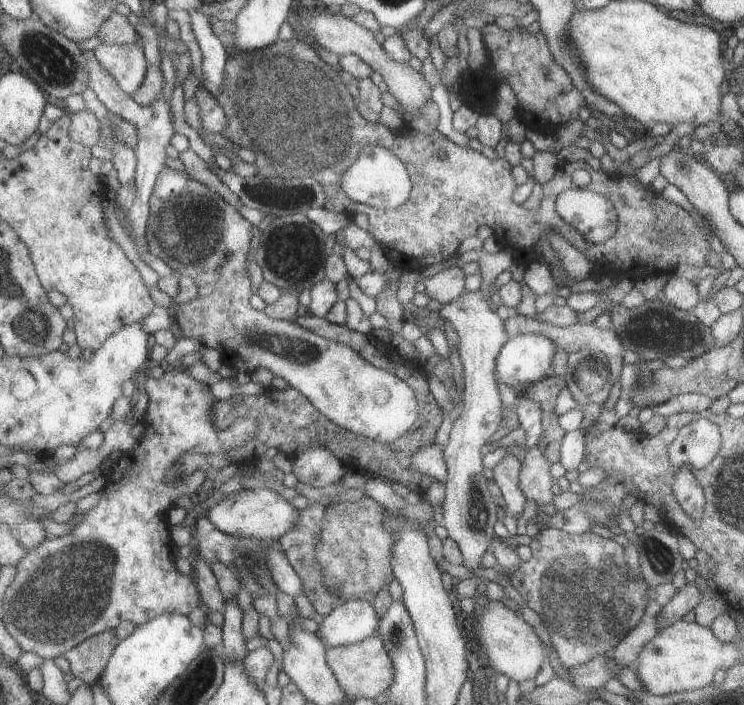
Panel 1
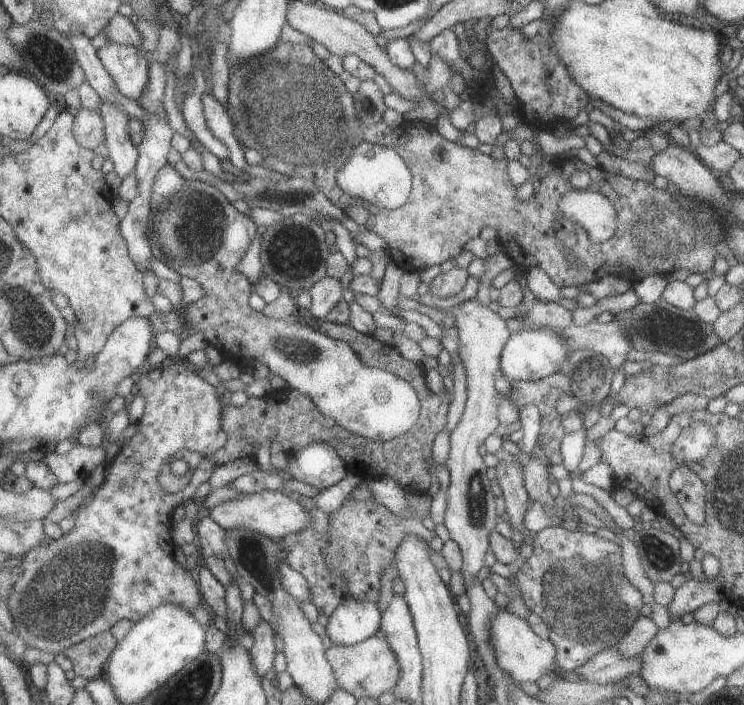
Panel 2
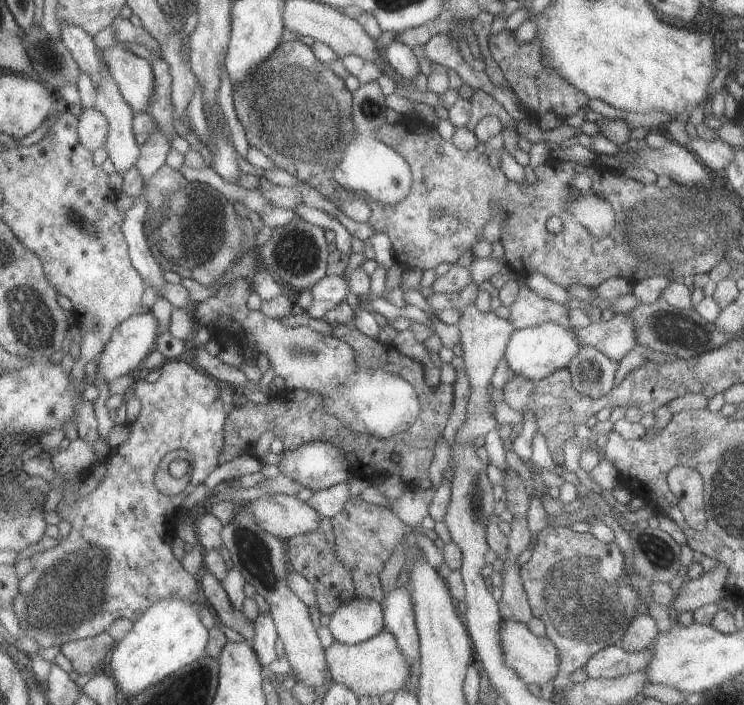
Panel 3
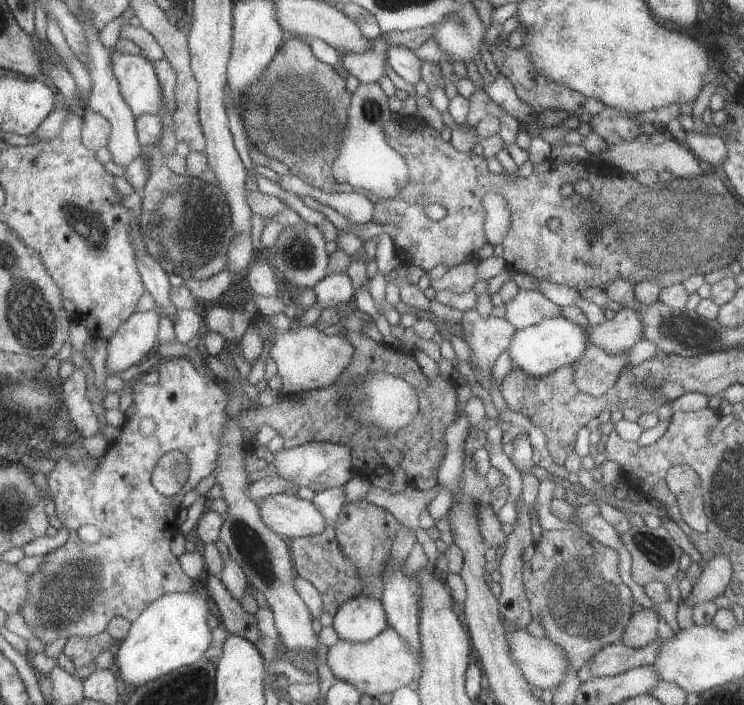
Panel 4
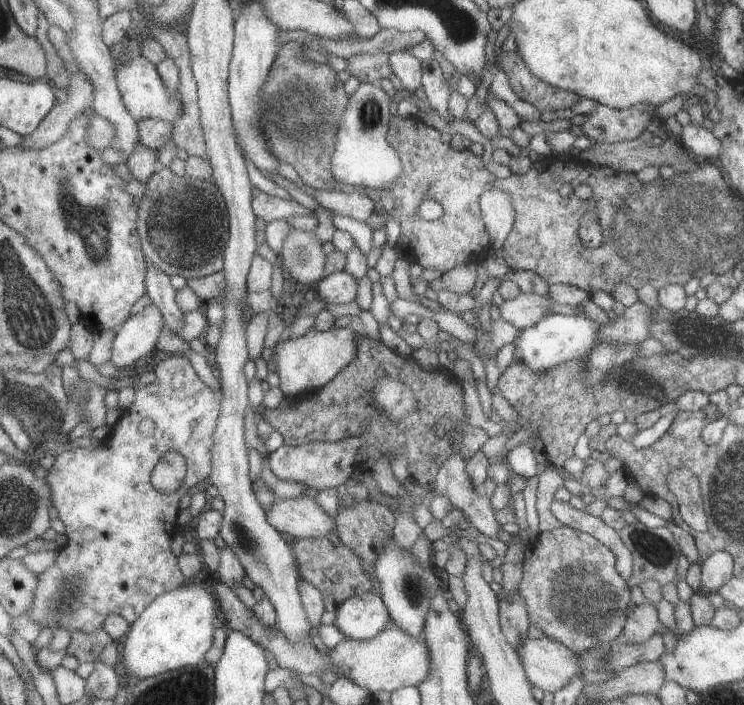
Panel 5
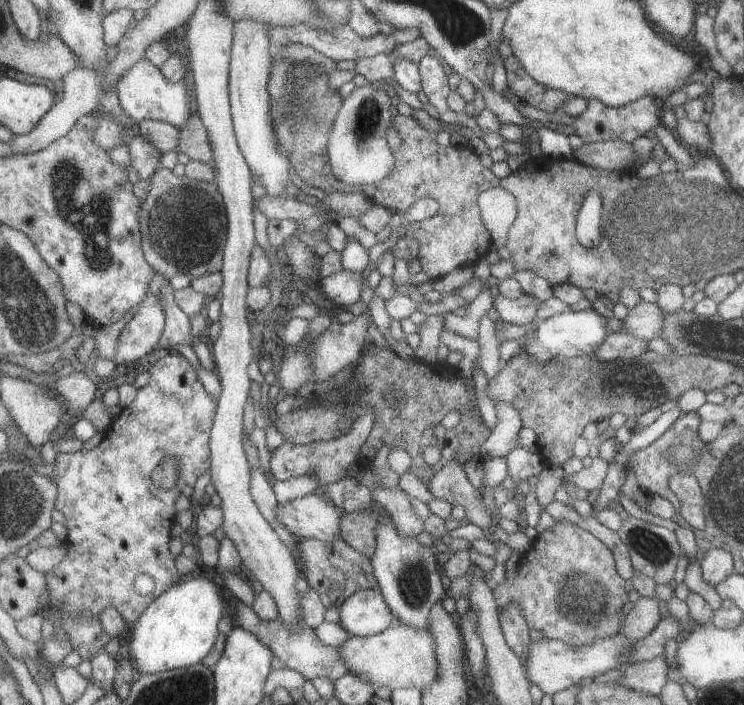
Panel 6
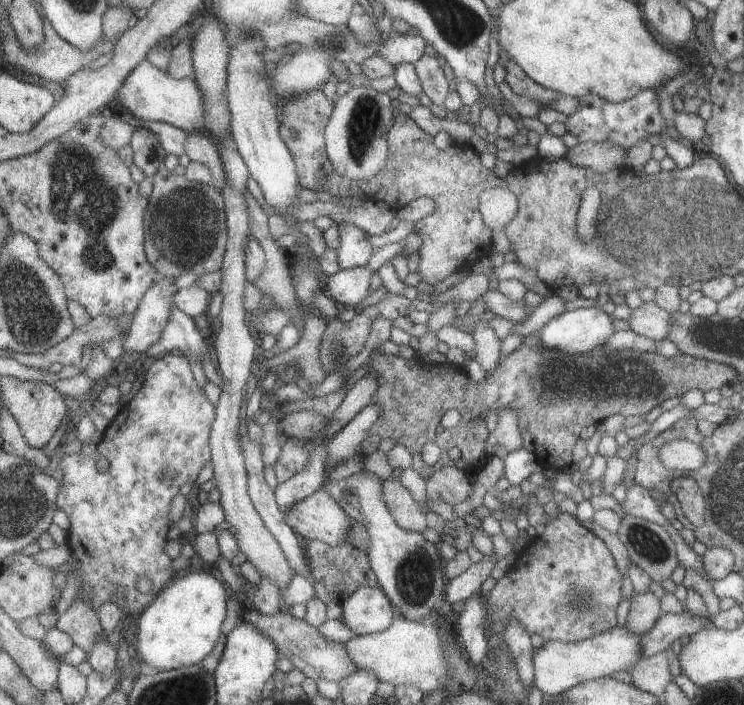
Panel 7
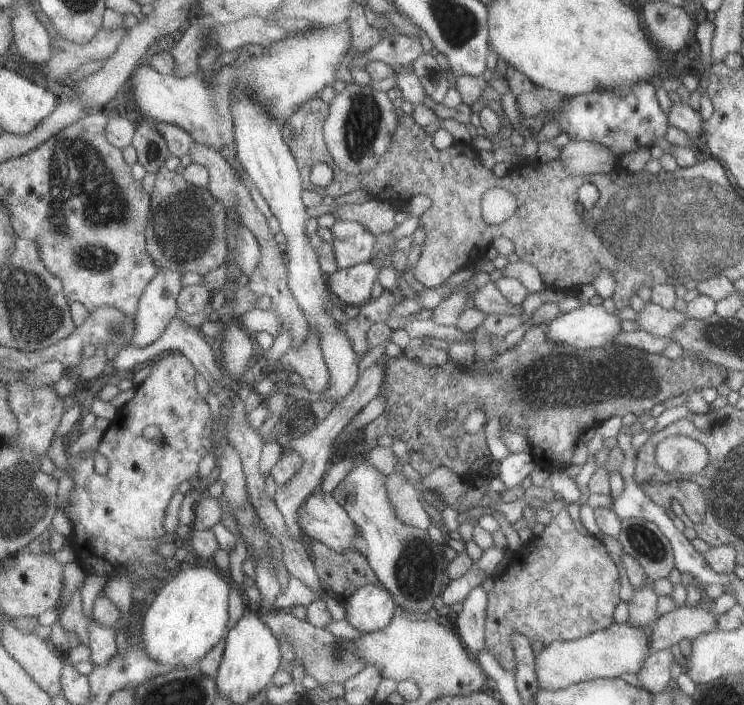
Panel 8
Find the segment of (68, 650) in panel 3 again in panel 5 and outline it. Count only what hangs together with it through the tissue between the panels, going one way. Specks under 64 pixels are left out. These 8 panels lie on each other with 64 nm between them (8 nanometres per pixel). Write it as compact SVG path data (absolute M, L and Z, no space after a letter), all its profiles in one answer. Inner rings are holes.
M99 629L86 633L84 630L78 630L71 633L73 639L68 646L69 654L76 656L82 663L98 661L102 653L112 642L114 638L104 629Z

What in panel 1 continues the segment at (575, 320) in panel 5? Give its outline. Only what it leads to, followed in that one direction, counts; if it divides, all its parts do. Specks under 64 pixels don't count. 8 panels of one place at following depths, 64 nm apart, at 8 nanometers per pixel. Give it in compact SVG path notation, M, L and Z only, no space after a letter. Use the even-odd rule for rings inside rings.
M520 334L520 336L509 338L496 357L494 380L496 380L496 384L505 384L519 393L526 385L538 382L557 371L552 367L552 360L554 360L556 352L558 352L558 347L554 342L550 342L550 339L546 338L546 336Z

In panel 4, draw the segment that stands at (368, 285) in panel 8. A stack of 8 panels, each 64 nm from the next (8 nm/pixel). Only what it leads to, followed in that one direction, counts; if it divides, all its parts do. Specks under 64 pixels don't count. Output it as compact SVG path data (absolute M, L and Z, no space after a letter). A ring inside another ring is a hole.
M345 272L327 275L313 289L316 293L316 303L308 309L301 310L296 320L297 327L313 327L326 308L350 303L356 293L350 276Z

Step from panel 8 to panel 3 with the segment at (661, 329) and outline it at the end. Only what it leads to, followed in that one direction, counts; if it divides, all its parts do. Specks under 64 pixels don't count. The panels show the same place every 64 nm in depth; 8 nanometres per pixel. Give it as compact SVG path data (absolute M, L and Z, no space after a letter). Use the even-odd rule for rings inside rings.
M625 313L608 321L594 321L586 327L572 327L581 347L590 346L612 362L620 362L636 344L636 326Z

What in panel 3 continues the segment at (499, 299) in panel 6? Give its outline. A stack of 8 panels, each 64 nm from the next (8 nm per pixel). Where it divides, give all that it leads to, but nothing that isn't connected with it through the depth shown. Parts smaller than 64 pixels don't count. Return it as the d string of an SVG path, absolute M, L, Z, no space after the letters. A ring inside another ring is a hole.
M521 283L516 302L510 306L508 321L514 329L535 327L545 322L571 327L568 308L538 296L526 284Z

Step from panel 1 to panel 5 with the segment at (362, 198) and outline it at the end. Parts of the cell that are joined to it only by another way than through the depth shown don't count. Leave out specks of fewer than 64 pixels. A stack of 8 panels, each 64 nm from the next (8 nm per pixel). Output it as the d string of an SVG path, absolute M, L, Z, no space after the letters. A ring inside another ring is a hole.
M379 82L360 83L349 96L346 111L342 114L336 134L336 150L333 154L333 176L344 185L358 189L389 189L401 174L398 154L387 142L387 131L392 116L389 105L392 99Z

